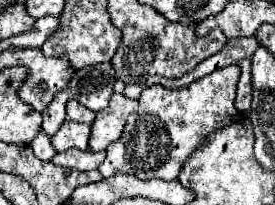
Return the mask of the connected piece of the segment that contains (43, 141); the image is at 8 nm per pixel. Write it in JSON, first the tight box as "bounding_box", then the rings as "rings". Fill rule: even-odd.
{"bounding_box":[31,130,55,162],"rings":[[[39,130],[39,134],[33,138],[31,148],[33,148],[33,154],[35,154],[39,160],[49,162],[49,160],[55,156],[55,150],[53,150],[53,146],[51,146],[51,142],[49,142],[49,136],[47,136],[43,130]]]}

